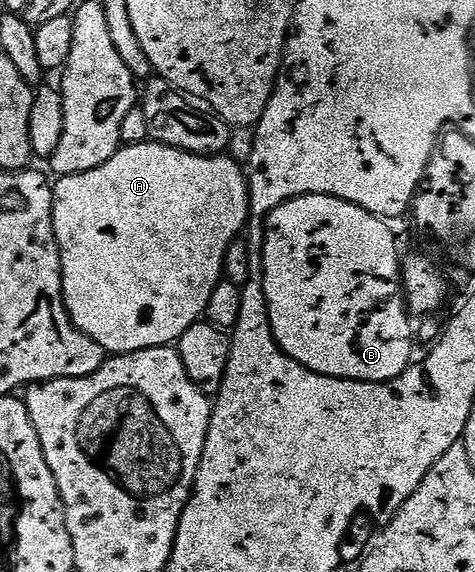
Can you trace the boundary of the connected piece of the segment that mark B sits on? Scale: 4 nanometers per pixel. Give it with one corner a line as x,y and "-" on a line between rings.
312,195
293,197
276,207
266,218
266,238
262,240
262,282
264,295
268,303
270,326
274,332
276,343
296,363
316,371
320,375
339,377
349,381
391,381
402,376
405,369
412,364
410,356
414,353
414,333
410,330
411,314
407,310
403,296
402,265
403,258
398,255
398,241
389,229
387,222
374,213
364,211
364,207
348,203
344,199
336,199
328,195

